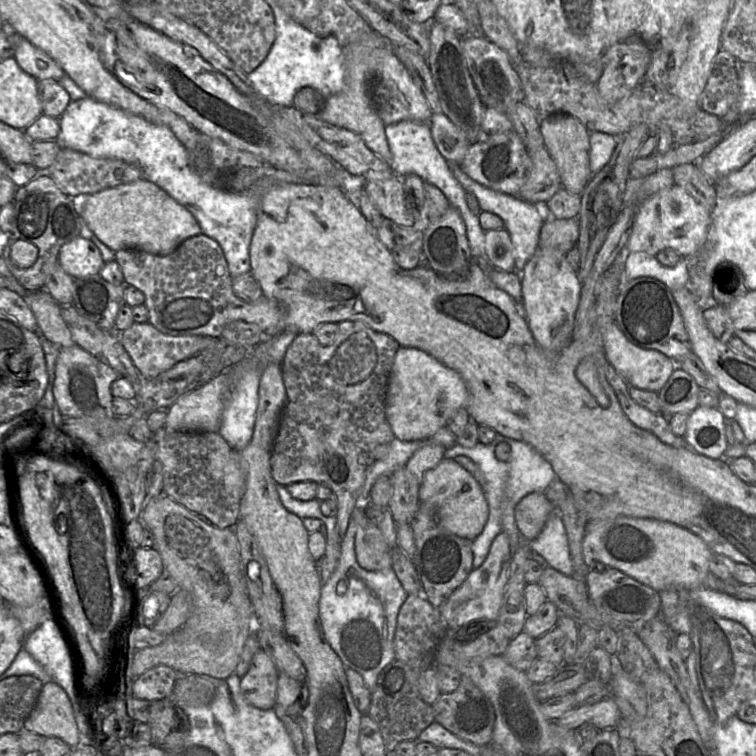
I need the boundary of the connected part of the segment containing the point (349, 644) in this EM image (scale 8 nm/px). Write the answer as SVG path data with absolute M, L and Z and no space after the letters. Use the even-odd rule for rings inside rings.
M351 516L347 532L341 542L337 567L322 587L319 616L325 638L331 648L338 654L346 667L355 670L362 676L365 685L372 692L381 671L395 660L394 636L397 618L408 593L403 588L393 567L383 570L367 570L358 563L355 538L356 522Z

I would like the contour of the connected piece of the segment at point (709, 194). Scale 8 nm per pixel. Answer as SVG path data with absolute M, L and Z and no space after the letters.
M681 164L672 168L674 184L684 188L699 204L712 212L717 203L713 182L695 164Z

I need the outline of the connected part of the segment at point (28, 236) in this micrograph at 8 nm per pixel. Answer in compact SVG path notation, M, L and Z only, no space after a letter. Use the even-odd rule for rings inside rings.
M48 172L39 175L19 187L14 196L13 226L8 233L8 243L3 251L9 270L28 293L45 290L45 284L53 267L58 263L60 248L81 234L83 220L77 214L72 198L65 194ZM17 241L27 241L38 248L38 257L29 268L20 268L13 263L11 251Z

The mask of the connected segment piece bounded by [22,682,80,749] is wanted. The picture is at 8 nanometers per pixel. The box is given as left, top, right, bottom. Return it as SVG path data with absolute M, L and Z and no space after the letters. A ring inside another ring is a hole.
M55 682L42 686L36 705L22 729L43 737L60 738L72 749L80 743L73 705L67 693Z

